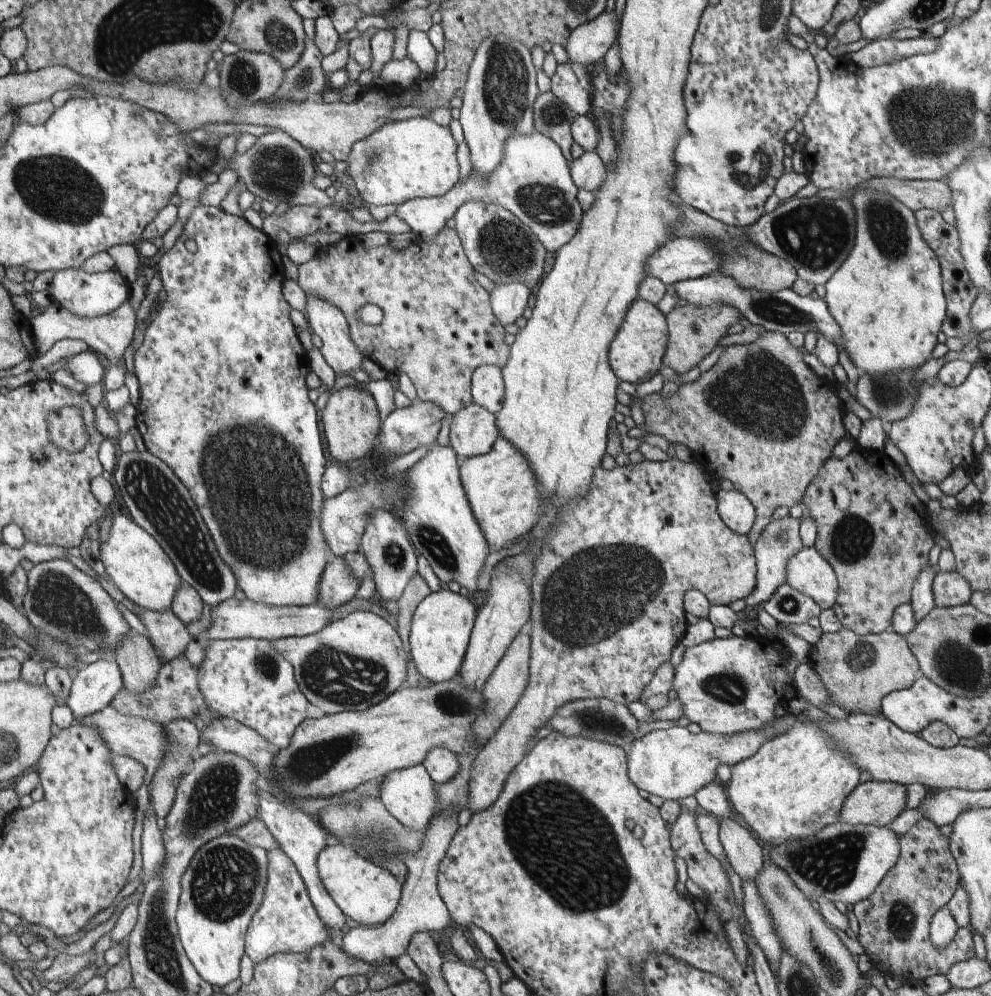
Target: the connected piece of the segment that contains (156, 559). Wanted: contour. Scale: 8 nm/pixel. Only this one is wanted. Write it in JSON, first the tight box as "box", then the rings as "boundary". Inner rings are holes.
{"box":[99,511,182,611],"boundary":[[[118,511],[114,513],[108,537],[100,545],[99,560],[110,581],[136,605],[155,611],[171,610],[172,602],[182,588],[179,572],[158,540],[130,516]]]}

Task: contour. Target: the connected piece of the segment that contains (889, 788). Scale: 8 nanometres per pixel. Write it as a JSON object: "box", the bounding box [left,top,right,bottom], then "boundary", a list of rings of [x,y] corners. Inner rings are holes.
{"box":[840,783,906,827],"boundary":[[[858,783],[845,800],[840,821],[886,827],[906,808],[906,797],[906,785],[902,783]]]}

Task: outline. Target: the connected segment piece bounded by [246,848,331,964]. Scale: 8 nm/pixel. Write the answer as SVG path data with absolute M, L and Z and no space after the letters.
M280 848L267 851L266 896L258 912L254 913L246 936L246 954L254 964L274 956L276 953L305 953L330 940L330 931L324 926L314 903L311 901L306 883L295 862Z

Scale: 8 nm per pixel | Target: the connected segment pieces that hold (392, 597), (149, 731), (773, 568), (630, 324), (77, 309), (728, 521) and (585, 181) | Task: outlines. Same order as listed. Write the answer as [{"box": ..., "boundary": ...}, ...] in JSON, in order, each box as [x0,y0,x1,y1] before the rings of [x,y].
[{"box":[360,509,416,601],"boundary":[[[376,509],[371,514],[360,550],[373,568],[377,600],[396,601],[403,596],[411,578],[416,574],[416,554],[406,527],[400,526],[390,511]]]},{"box":[73,704,167,852],"boundary":[[[109,704],[91,715],[86,715],[81,719],[74,718],[73,724],[93,727],[106,740],[106,744],[110,747],[112,754],[129,756],[140,761],[146,767],[146,778],[144,778],[140,788],[134,792],[136,794],[136,805],[140,806],[140,810],[136,810],[136,814],[140,814],[140,822],[136,822],[136,850],[140,852],[142,850],[143,820],[149,806],[149,786],[155,778],[156,769],[161,765],[161,760],[165,755],[167,741],[165,740],[162,724],[150,719],[122,714]]]},{"box":[745,516,804,606],"boundary":[[[790,516],[780,521],[772,519],[768,526],[760,533],[756,544],[753,546],[757,568],[755,587],[745,598],[746,604],[762,606],[768,599],[774,598],[779,586],[785,582],[787,560],[804,547],[798,535],[800,523],[798,519],[791,518]]]},{"box":[610,298,668,384],"boundary":[[[638,298],[626,312],[621,328],[610,346],[610,366],[622,382],[632,384],[649,380],[662,367],[662,359],[668,342],[665,315],[651,302]]]},{"box":[48,266,130,317],"boundary":[[[82,266],[56,271],[48,292],[54,305],[69,310],[77,317],[99,317],[119,308],[130,296],[130,282],[117,269],[105,272],[87,273]]]},{"box":[716,489,756,535],"boundary":[[[736,489],[716,491],[717,514],[724,524],[739,535],[747,535],[754,524],[756,511],[754,505]]]},{"box":[571,151,607,192],"boundary":[[[584,151],[571,166],[572,178],[582,191],[596,192],[607,177],[607,169],[595,151]]]}]

